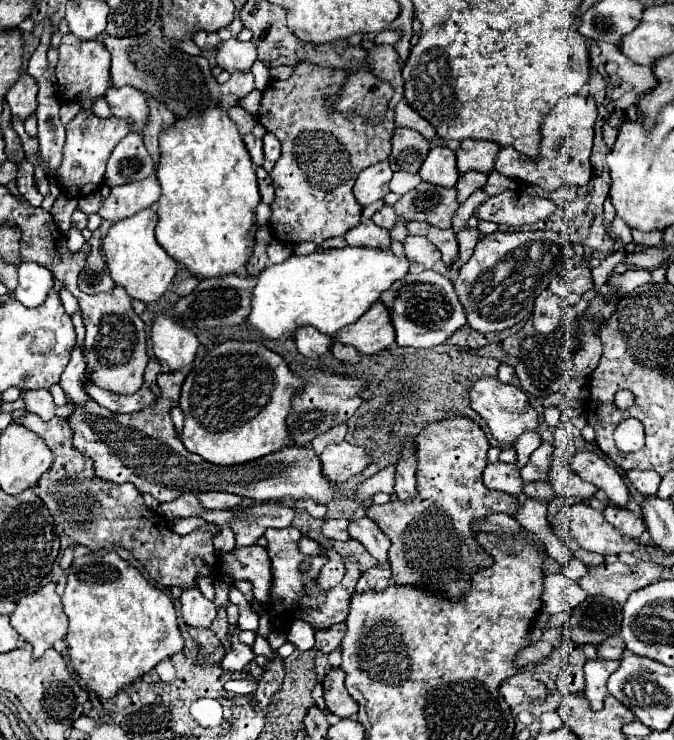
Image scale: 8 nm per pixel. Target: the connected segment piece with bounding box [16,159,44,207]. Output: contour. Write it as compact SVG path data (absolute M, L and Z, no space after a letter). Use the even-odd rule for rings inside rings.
M26 159L21 163L18 179L16 179L16 187L18 187L20 195L28 203L32 203L34 207L40 207L40 203L44 201L44 197L40 195L40 191L36 189L36 183L34 183L34 167Z

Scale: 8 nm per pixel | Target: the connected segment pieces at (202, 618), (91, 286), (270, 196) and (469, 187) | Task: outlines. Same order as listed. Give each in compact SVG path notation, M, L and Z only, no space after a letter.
M196 587L186 589L180 597L180 605L182 605L182 617L184 623L188 627L204 627L204 629L212 629L212 623L216 619L218 607L208 601Z
M104 221L94 233L92 233L92 239L88 241L92 245L92 253L86 261L86 267L82 269L80 273L80 289L86 291L86 293L106 293L106 291L112 291L114 289L114 283L108 275L108 269L106 269L106 261L104 261L104 249L102 249L102 239L106 237L108 229L110 229L110 221Z
M256 167L256 175L258 175L258 187L260 187L262 203L270 205L274 201L274 185L272 185L272 179L270 179L270 175L262 167Z
M468 171L468 175L460 175L456 189L458 189L458 203L464 203L474 191L482 189L486 185L486 175L480 175L476 171Z

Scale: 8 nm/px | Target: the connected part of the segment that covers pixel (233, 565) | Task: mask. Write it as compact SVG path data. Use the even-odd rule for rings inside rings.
M240 547L232 553L220 555L220 567L230 579L248 579L254 585L254 597L268 603L272 597L272 565L264 547Z

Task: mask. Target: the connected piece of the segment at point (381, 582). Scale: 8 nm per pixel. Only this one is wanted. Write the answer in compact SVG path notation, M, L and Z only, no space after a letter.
M372 567L372 571L364 571L360 581L356 583L356 593L366 591L384 591L390 585L390 571L388 567Z

